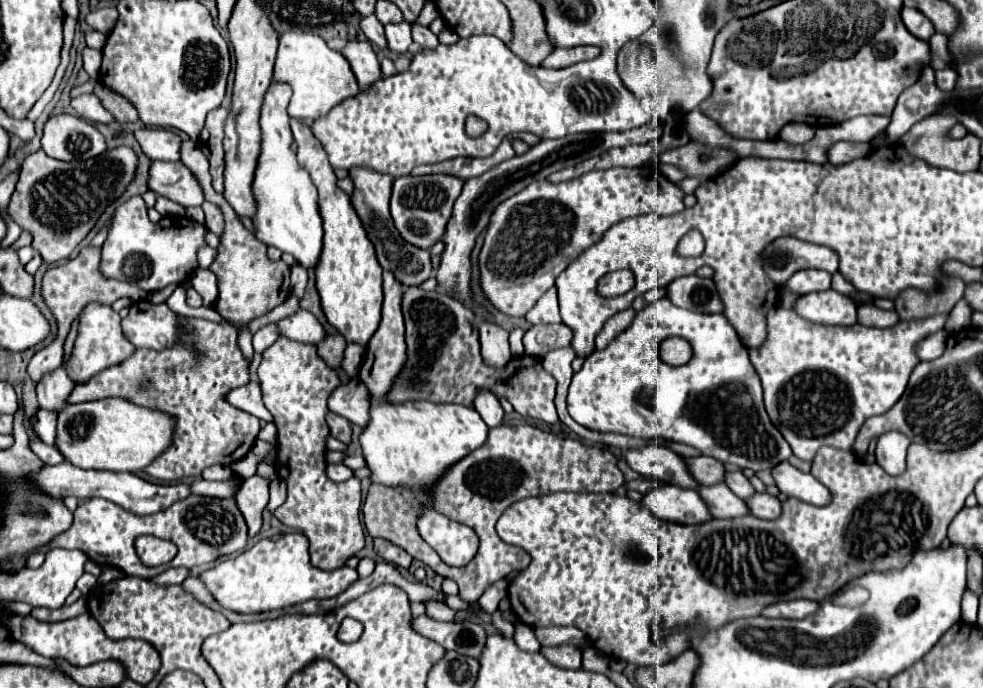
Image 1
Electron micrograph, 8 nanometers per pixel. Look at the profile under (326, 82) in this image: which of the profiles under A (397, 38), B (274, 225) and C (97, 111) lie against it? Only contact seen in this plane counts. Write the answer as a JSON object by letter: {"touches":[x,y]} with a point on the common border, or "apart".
{"A":"apart","B":{"touches":[288,98]},"C":"apart"}

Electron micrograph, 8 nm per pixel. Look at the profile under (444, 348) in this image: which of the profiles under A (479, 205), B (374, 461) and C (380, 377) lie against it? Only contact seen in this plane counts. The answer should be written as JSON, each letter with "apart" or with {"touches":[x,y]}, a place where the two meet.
{"A":{"touches":[460,301]},"B":{"touches":[427,400]},"C":{"touches":[404,343]}}

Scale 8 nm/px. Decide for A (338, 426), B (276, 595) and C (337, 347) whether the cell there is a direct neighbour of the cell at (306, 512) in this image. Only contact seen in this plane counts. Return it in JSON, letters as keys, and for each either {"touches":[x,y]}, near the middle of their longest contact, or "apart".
{"A":{"touches":[327,424]},"B":{"touches":[309,553]},"C":{"touches":[323,359]}}

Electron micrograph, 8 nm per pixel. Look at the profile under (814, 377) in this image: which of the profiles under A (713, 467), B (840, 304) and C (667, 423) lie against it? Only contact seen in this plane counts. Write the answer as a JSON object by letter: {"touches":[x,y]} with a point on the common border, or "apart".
{"A":"apart","B":{"touches":[821,323]},"C":{"touches":[764,404]}}

